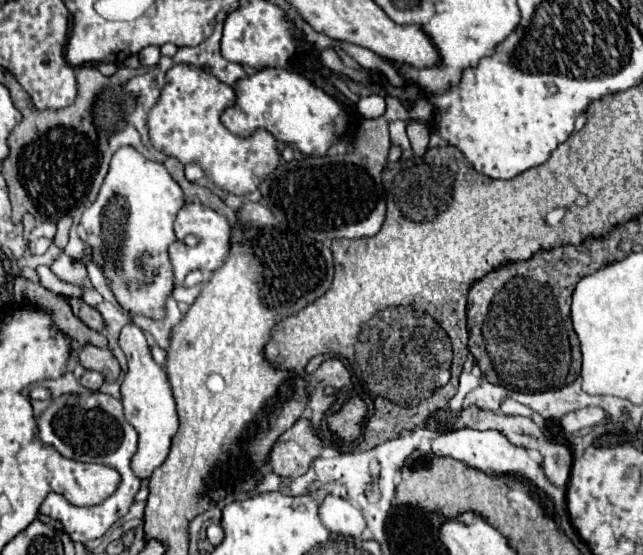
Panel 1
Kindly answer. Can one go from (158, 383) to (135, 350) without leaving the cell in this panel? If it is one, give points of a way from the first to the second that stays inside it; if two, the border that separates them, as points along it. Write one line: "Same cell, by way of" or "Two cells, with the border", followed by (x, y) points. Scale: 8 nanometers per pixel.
Same cell, by way of (139, 373)

